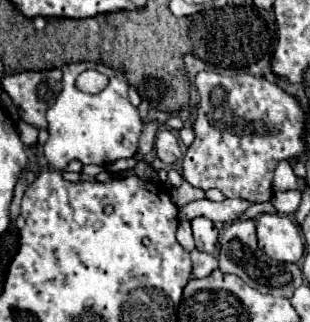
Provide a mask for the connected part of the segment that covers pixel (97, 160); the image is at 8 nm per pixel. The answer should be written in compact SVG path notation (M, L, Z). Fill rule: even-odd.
M69 63L61 71L63 89L57 101L47 111L49 141L45 143L45 157L51 167L63 171L71 161L81 161L83 165L109 165L117 159L133 157L139 149L139 137L145 123L139 117L139 109L133 107L127 97L129 83L125 73L99 63ZM89 67L97 67L97 71L109 77L109 85L97 95L87 95L75 87L77 75Z

